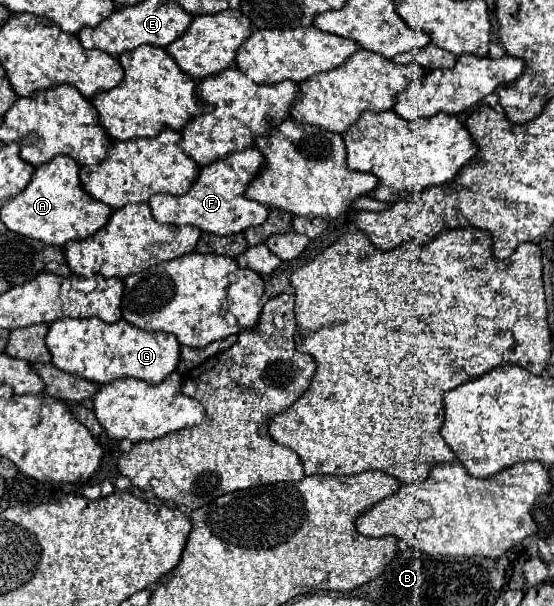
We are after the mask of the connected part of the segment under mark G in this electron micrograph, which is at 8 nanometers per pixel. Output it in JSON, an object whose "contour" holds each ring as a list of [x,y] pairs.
{"contour":[[[98,317],[58,319],[50,325],[46,345],[52,353],[52,363],[58,369],[100,385],[124,377],[136,377],[146,383],[158,385],[162,379],[174,373],[180,363],[180,343],[176,335],[140,331],[124,319],[116,323],[106,323]]]}

